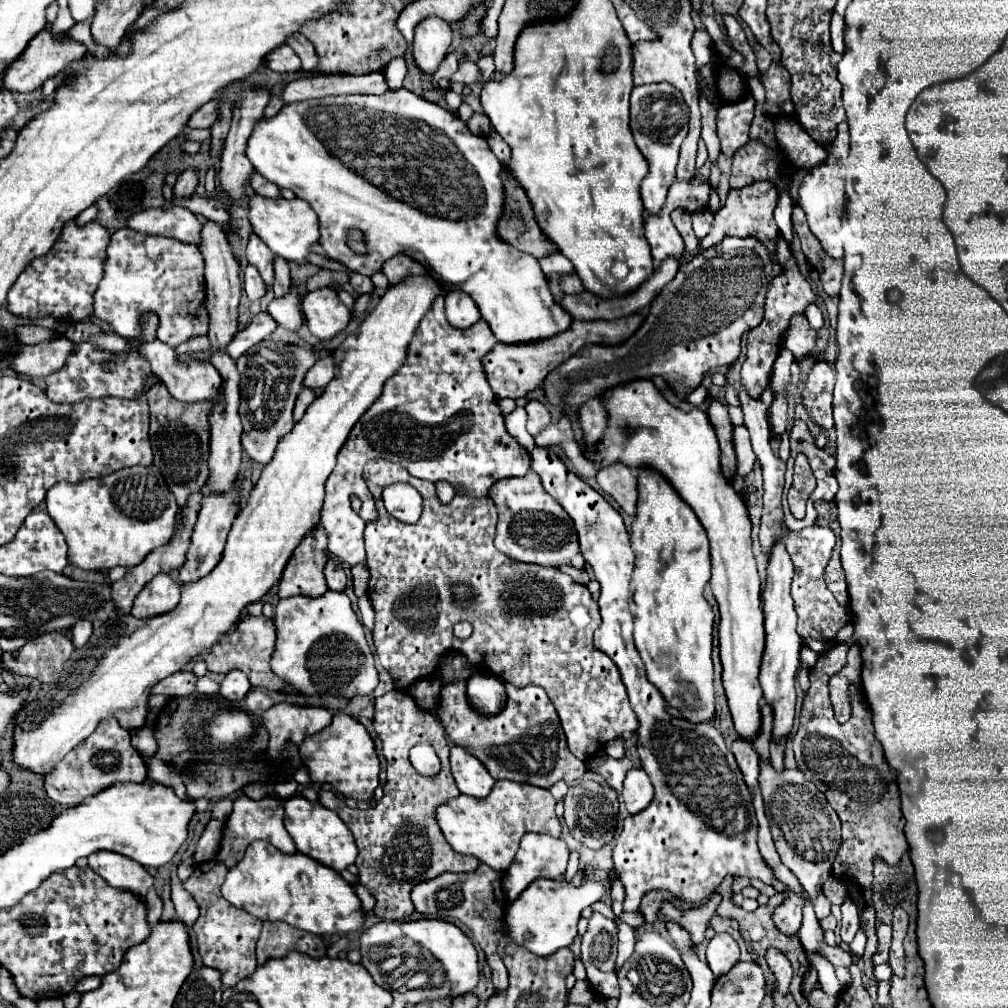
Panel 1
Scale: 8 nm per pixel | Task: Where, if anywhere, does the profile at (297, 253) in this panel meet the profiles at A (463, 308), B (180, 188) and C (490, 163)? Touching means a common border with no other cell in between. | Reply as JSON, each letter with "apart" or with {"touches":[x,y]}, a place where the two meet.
{"A":"apart","B":"apart","C":{"touches":[314,213]}}

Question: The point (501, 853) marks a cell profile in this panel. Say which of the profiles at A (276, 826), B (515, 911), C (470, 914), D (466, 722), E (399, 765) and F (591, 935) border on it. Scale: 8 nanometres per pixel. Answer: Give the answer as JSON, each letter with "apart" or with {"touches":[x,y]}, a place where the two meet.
{"A":"apart","B":"apart","C":{"touches":[491,867]},"D":{"touches":[523,782]},"E":{"touches":[443,835]},"F":"apart"}

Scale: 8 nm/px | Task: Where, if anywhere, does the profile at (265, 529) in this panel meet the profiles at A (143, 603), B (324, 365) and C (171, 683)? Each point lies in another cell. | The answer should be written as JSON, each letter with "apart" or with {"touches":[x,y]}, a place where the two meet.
{"A":{"touches":[159,613]},"B":{"touches":[334,370]},"C":{"touches":[164,678]}}

